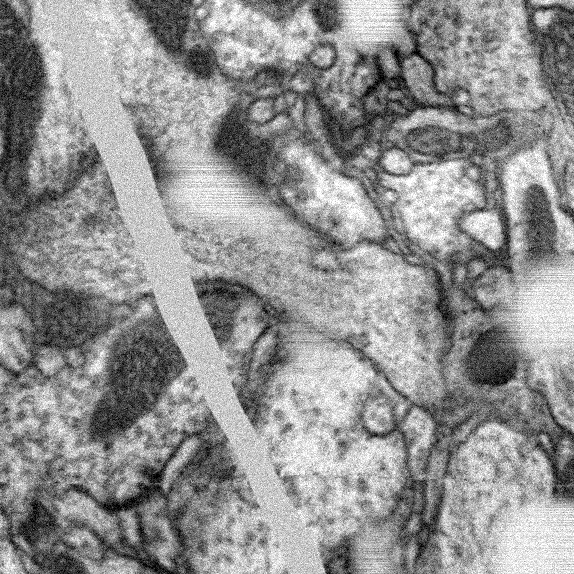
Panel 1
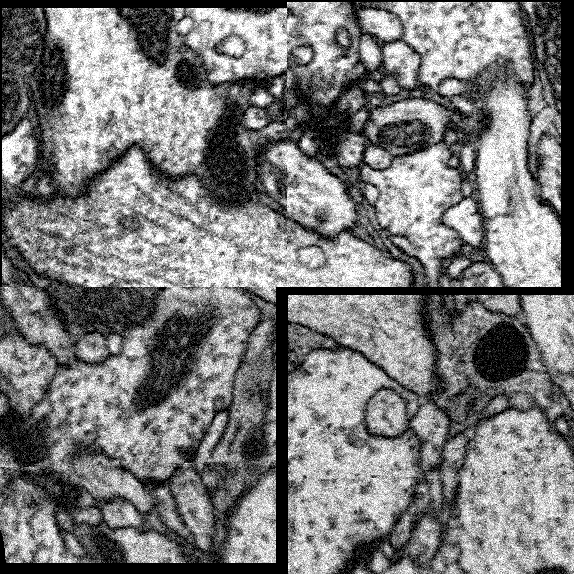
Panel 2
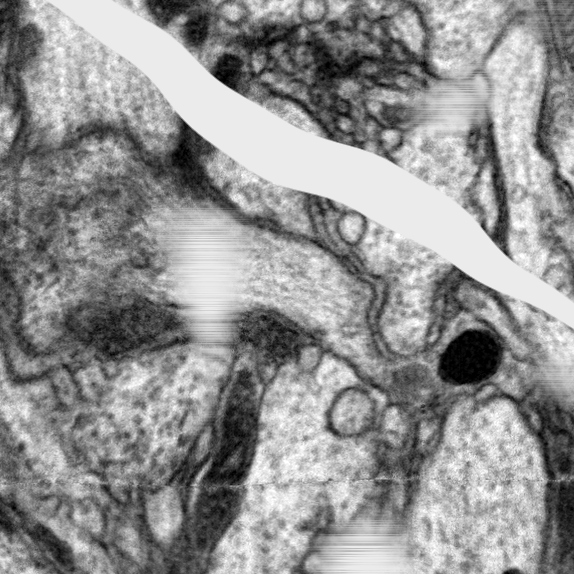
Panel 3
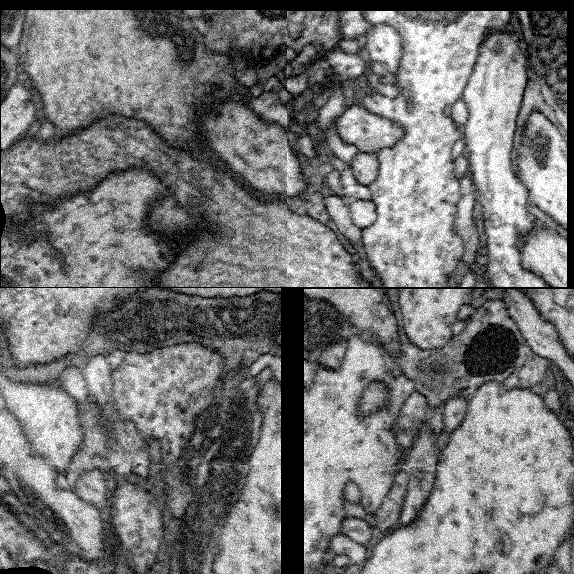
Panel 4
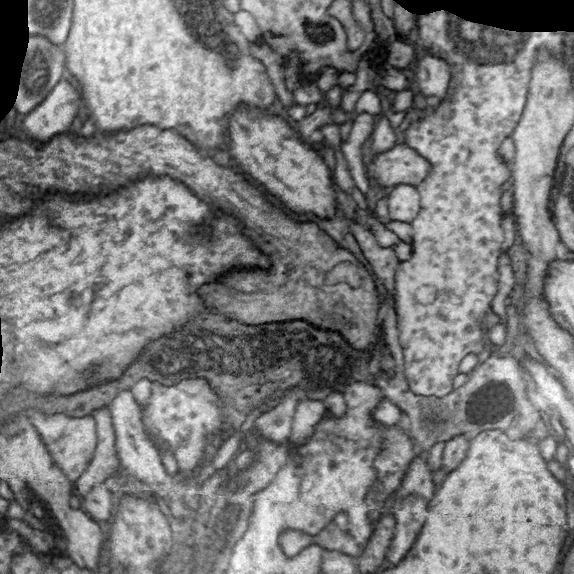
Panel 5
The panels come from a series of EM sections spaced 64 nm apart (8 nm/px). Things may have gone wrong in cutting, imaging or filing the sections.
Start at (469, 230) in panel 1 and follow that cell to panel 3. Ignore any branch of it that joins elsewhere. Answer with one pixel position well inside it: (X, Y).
(486, 194)

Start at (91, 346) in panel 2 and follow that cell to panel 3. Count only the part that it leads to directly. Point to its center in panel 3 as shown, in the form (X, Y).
(90, 380)

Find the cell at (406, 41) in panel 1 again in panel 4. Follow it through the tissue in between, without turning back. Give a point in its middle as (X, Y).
(351, 23)

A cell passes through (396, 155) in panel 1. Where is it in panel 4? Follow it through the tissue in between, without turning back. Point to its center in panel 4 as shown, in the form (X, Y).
(365, 166)

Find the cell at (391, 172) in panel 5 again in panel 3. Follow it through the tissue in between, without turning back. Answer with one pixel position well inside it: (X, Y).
(407, 107)

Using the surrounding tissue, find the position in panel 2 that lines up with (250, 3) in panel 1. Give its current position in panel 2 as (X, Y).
(233, 15)

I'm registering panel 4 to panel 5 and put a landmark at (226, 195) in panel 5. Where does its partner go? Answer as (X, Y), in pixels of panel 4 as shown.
(191, 175)

